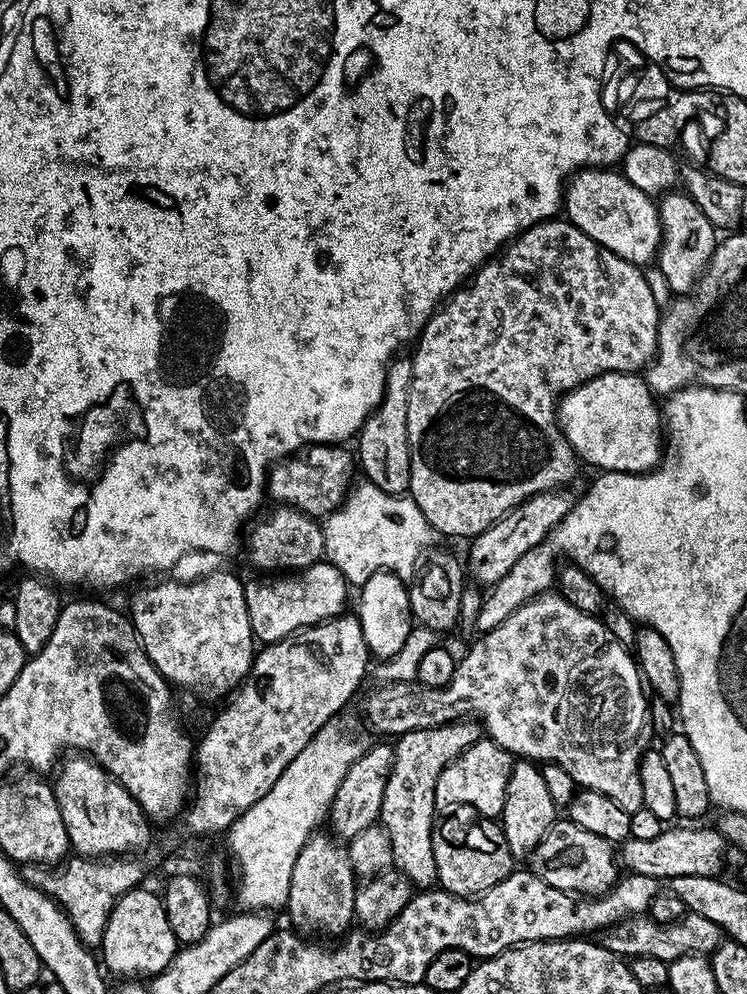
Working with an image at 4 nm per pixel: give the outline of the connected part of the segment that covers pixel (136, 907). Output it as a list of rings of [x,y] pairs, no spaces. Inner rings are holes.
[[[147,887],[132,888],[119,900],[104,927],[99,951],[104,951],[102,964],[116,978],[151,978],[175,958],[178,941],[170,922],[166,922],[164,901],[159,895],[147,892]]]

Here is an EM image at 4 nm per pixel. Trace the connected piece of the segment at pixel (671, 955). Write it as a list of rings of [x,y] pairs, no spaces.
[[[685,912],[679,920],[659,924],[651,915],[641,914],[628,916],[622,922],[613,924],[603,933],[602,943],[614,955],[621,958],[649,956],[650,958],[671,962],[679,956],[693,954],[711,954],[722,943],[722,929],[719,924],[710,922],[710,918],[702,918],[702,914]]]

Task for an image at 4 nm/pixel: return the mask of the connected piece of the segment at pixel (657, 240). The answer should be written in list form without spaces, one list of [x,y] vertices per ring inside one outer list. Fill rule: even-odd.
[[[585,168],[575,173],[567,181],[562,208],[565,213],[568,211],[566,216],[573,226],[606,250],[618,254],[618,258],[637,266],[657,259],[662,243],[657,201],[638,190],[619,171]]]

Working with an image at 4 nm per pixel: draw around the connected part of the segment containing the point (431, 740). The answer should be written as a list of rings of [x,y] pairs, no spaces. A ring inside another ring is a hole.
[[[475,719],[454,720],[436,728],[410,730],[395,741],[392,769],[386,778],[378,824],[388,833],[392,847],[392,864],[403,872],[413,885],[432,886],[437,883],[436,863],[432,849],[432,819],[438,815],[436,787],[442,770],[456,760],[468,747],[482,738],[482,728]]]

